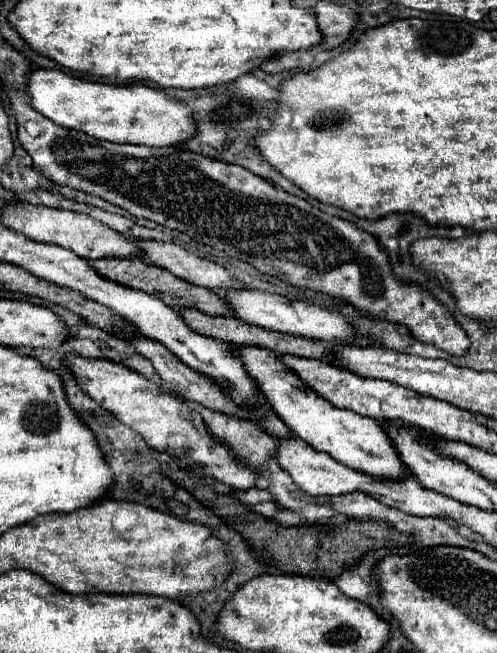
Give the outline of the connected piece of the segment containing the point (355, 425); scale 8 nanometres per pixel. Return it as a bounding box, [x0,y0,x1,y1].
[238,347,410,479]

